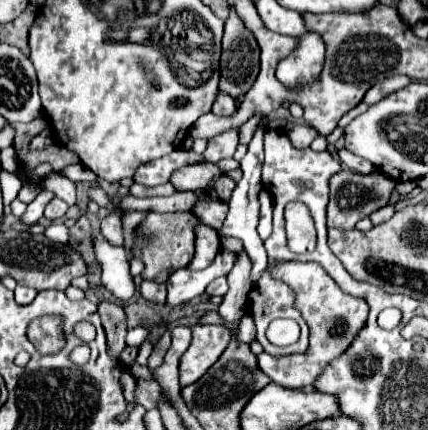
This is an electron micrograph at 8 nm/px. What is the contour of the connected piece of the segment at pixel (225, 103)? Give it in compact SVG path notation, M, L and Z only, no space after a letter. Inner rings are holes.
M217 93L215 97L215 103L213 103L213 113L215 115L233 115L235 113L235 99L229 97L227 93Z

